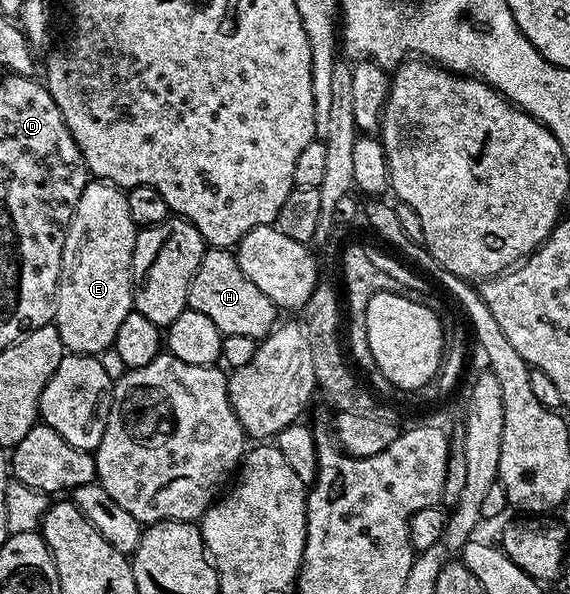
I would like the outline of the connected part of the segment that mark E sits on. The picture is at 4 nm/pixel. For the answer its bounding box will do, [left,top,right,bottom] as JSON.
[53,180,139,356]

